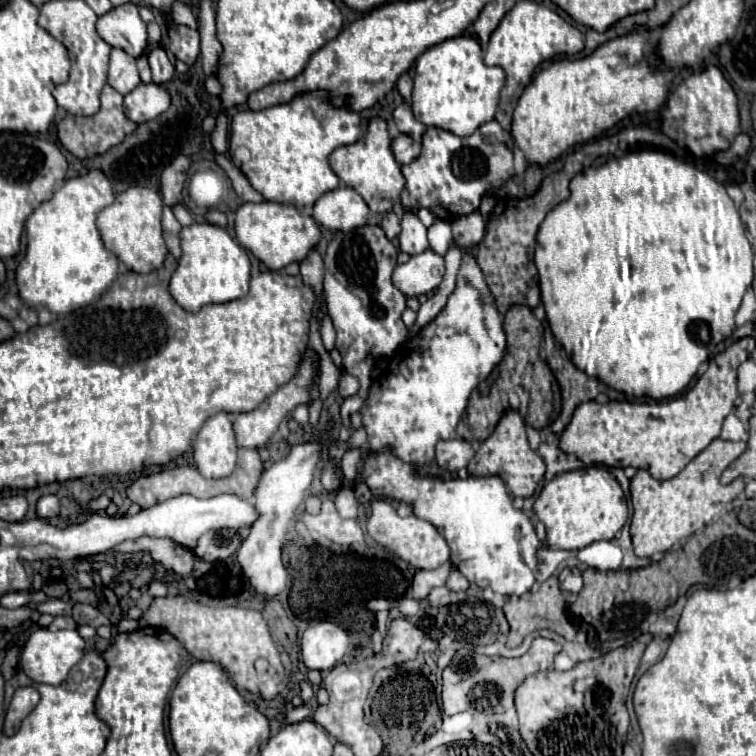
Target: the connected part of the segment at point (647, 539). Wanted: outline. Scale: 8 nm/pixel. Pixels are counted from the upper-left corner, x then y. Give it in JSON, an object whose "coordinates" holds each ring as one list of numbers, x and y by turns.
{"coordinates":[[717,438,701,454,697,454,675,478,663,482,651,478,651,474,645,470,637,470,631,480,633,552,637,556,653,556,655,552,671,550,679,540,695,534,701,526,719,516,723,506,735,500,745,488,745,482,731,482,727,486,719,482,723,470,731,462,735,462,735,458,739,458,745,448,745,442,727,442]]}

